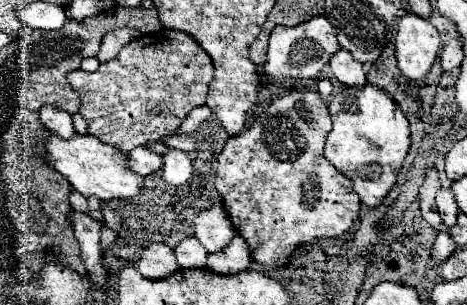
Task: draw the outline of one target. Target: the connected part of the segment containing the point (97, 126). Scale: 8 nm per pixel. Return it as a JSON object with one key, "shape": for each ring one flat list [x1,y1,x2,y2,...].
{"shape":[[160,29,152,35,142,35,140,39,134,39,128,45,124,45,116,59,102,63,96,73,72,71,68,75,68,81,72,89,80,93,82,99,80,113,90,125,88,133,92,133,94,137,108,145,114,145,122,153,128,153,138,145,158,141,160,137,176,131,194,107,206,105,206,93,212,77,214,77,212,59,190,35]]}

